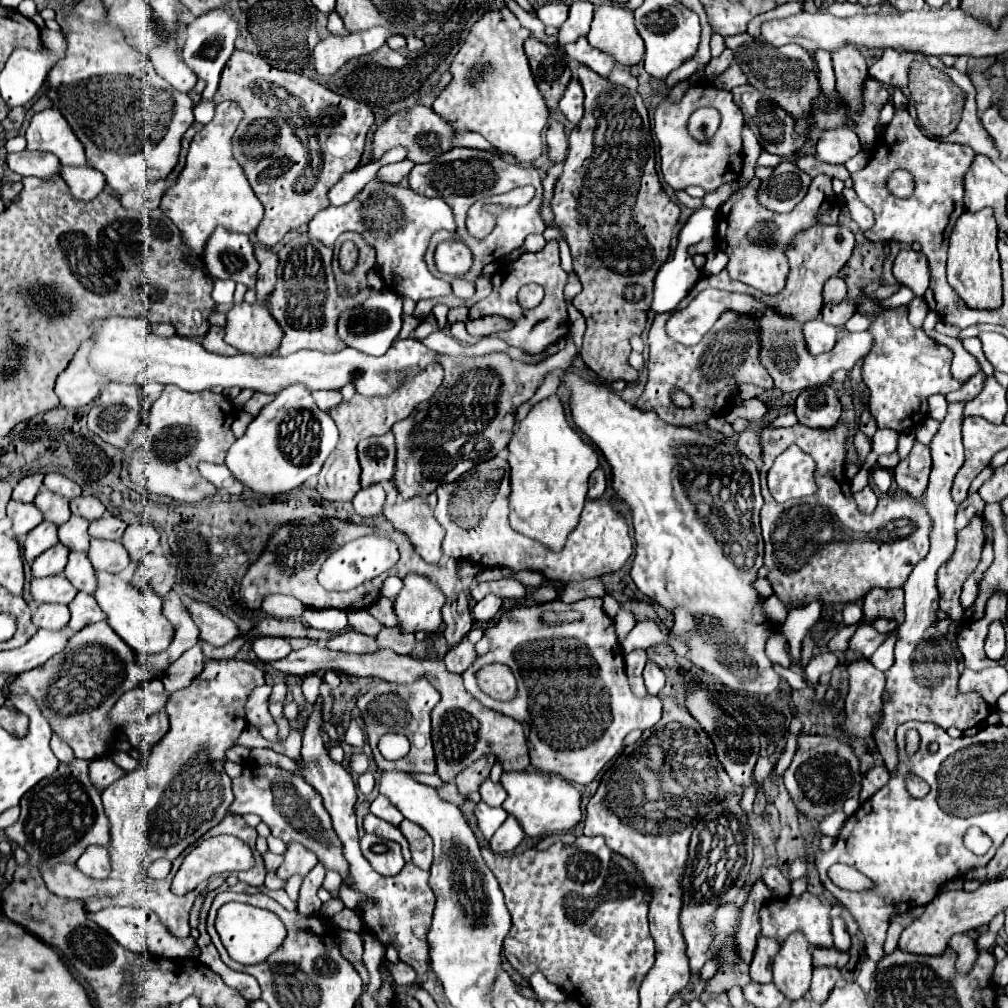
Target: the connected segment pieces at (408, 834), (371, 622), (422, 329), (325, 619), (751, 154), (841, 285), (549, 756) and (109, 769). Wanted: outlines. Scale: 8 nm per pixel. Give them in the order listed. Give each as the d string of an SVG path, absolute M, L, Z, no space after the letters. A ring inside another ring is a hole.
M410 821L400 823L400 831L410 843L412 861L424 871L429 871L433 862L433 840L430 839L430 835L420 825Z
M356 611L356 613L348 613L348 623L354 627L354 631L376 637L382 629L382 623L376 621L368 611Z
M428 315L428 317L418 325L418 329L414 331L414 337L416 337L416 339L424 339L424 337L428 337L430 333L436 333L436 331L438 331L436 317L434 317L434 315Z
M306 609L302 621L314 629L338 631L344 625L344 613L340 613L340 609Z
M744 127L742 129L742 143L744 143L744 169L742 169L742 179L750 179L754 177L754 163L760 155L760 145L754 137L754 133Z
M836 275L824 285L824 301L842 301L846 297L846 283Z
M586 597L576 603L562 603L562 601L550 601L544 605L532 605L532 607L514 607L502 613L500 621L494 627L488 627L484 631L490 639L490 651L476 659L476 663L462 673L466 689L486 707L508 715L516 721L520 721L526 727L526 741L530 749L530 761L538 771L544 773L556 773L572 783L588 785L594 781L594 777L600 773L600 769L624 747L624 739L634 729L650 729L660 721L662 715L662 701L658 697L646 695L636 697L630 689L626 671L624 671L624 655L620 653L620 643L614 631L614 621L604 613L602 599L600 597ZM576 609L584 617L580 621L572 623L558 623L548 625L542 621L544 611L570 611ZM490 663L504 663L512 669L516 681L518 681L518 693L512 701L494 701L488 697L476 683L476 673Z
M100 757L96 761L90 763L90 777L92 777L92 783L104 791L110 783L114 783L116 779L124 777L126 773L110 759L110 757Z

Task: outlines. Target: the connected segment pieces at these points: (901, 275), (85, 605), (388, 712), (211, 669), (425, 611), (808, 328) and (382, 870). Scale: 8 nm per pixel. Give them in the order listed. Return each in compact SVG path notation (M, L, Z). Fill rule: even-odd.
M902 249L894 259L894 277L898 283L910 287L914 295L922 297L930 285L930 269L924 253Z
M80 591L68 607L70 607L70 613L72 613L68 627L72 631L80 631L86 625L98 623L98 621L104 619L104 611L100 609L100 605L96 605L96 599L88 593Z
M424 679L412 683L412 685L390 685L390 683L378 683L374 685L366 695L358 697L358 709L362 711L362 721L368 737L368 745L372 747L372 755L376 765L386 771L386 769L404 769L410 773L436 773L436 757L432 749L432 737L430 737L430 713L440 701L440 693ZM384 733L402 733L410 739L410 753L398 761L386 761L376 743Z
M239 659L207 660L204 663L204 671L190 683L190 687L180 689L168 697L166 713L170 717L170 729L168 733L154 745L152 755L146 763L146 775L148 785L146 791L142 791L142 799L136 805L136 811L142 819L146 817L144 831L132 831L126 835L128 839L120 837L110 829L110 839L122 839L118 841L118 847L108 845L110 854L111 872L109 877L117 878L122 888L137 888L135 881L145 881L147 868L156 859L176 859L188 845L192 845L198 837L202 837L210 827L218 825L224 815L228 813L228 805L232 803L232 783L230 777L222 769L224 751L234 745L234 739L242 733L246 727L244 719L244 703L248 699L248 693L265 684L264 672L253 663ZM144 803L146 814L140 806Z
M408 573L404 587L394 599L394 611L404 633L434 633L442 625L442 607L446 597L440 585L424 575Z
M812 319L804 323L804 337L812 355L830 351L836 345L836 335L838 335L838 329L834 325L824 323L822 319Z
M366 833L360 839L360 847L362 847L362 855L368 859L372 869L378 871L380 875L396 875L402 871L404 857L400 853L400 845L396 845L394 841Z

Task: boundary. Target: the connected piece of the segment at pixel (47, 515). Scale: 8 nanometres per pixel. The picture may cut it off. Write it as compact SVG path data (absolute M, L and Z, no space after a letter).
M46 487L40 489L40 493L36 495L34 503L44 513L44 519L52 521L56 525L62 525L70 517L70 503L68 503L68 499L60 497L60 495L52 493L52 491L48 491Z

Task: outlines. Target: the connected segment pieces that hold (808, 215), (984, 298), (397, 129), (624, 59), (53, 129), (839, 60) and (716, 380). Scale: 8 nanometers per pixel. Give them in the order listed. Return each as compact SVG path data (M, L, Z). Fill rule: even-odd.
M818 175L818 177L812 179L810 189L808 189L808 195L794 207L794 211L784 213L784 215L778 215L778 213L772 213L772 211L768 211L768 209L764 209L764 207L758 205L758 201L756 201L756 185L758 185L758 183L752 183L752 181L750 181L750 185L748 185L746 189L742 189L742 191L734 193L732 199L728 201L728 207L722 209L722 211L726 211L726 223L728 223L726 247L717 247L716 242L716 248L719 251L728 253L730 261L728 261L726 269L728 269L728 273L730 273L732 279L742 281L742 283L746 283L746 285L750 285L750 287L766 293L766 295L776 295L776 293L784 287L786 275L788 275L788 263L786 263L786 257L784 257L784 245L788 245L788 241L792 241L792 237L794 237L800 229L812 227L812 225L816 223L816 215L818 215L820 211L830 209L830 207L836 203L836 195L834 195L834 191L832 191L830 177Z
M990 207L970 213L966 211L954 225L948 247L948 283L960 299L972 309L998 309L1002 305L1002 277L996 249L998 225Z
M414 105L408 111L396 113L394 117L387 119L384 125L374 133L372 155L374 155L374 159L378 159L388 149L392 149L396 145L402 145L402 147L406 147L410 161L428 163L436 157L436 153L444 153L444 151L452 149L452 139L454 139L454 127L452 127L452 133L450 133L450 125L442 117L438 117L438 113L434 113L430 107Z
M604 3L594 9L594 21L588 33L588 41L592 47L616 57L616 63L620 65L632 67L640 63L640 59L644 57L644 41L638 35L638 29L634 25L634 11L626 9L620 3Z
M44 109L36 113L26 129L26 141L30 151L50 151L62 165L86 163L84 147L58 109Z
M844 45L832 51L836 73L836 89L850 105L860 105L860 85L868 79L868 65L864 55L854 45Z
M726 311L720 315L716 325L710 329L710 333L692 347L680 345L674 339L666 335L666 321L671 313L656 315L650 333L648 333L648 345L650 345L650 359L648 359L648 383L638 399L638 407L644 411L654 411L662 421L670 425L704 425L706 417L710 415L720 415L726 407L730 407L732 399L738 393L738 387L742 383L754 383L764 389L772 389L772 377L764 373L758 361L758 337L756 337L756 327L754 323L738 315L734 311ZM730 329L730 343L714 343L716 335L720 331ZM678 387L684 393L688 393L694 401L692 409L676 409L674 403L670 401L670 391Z

